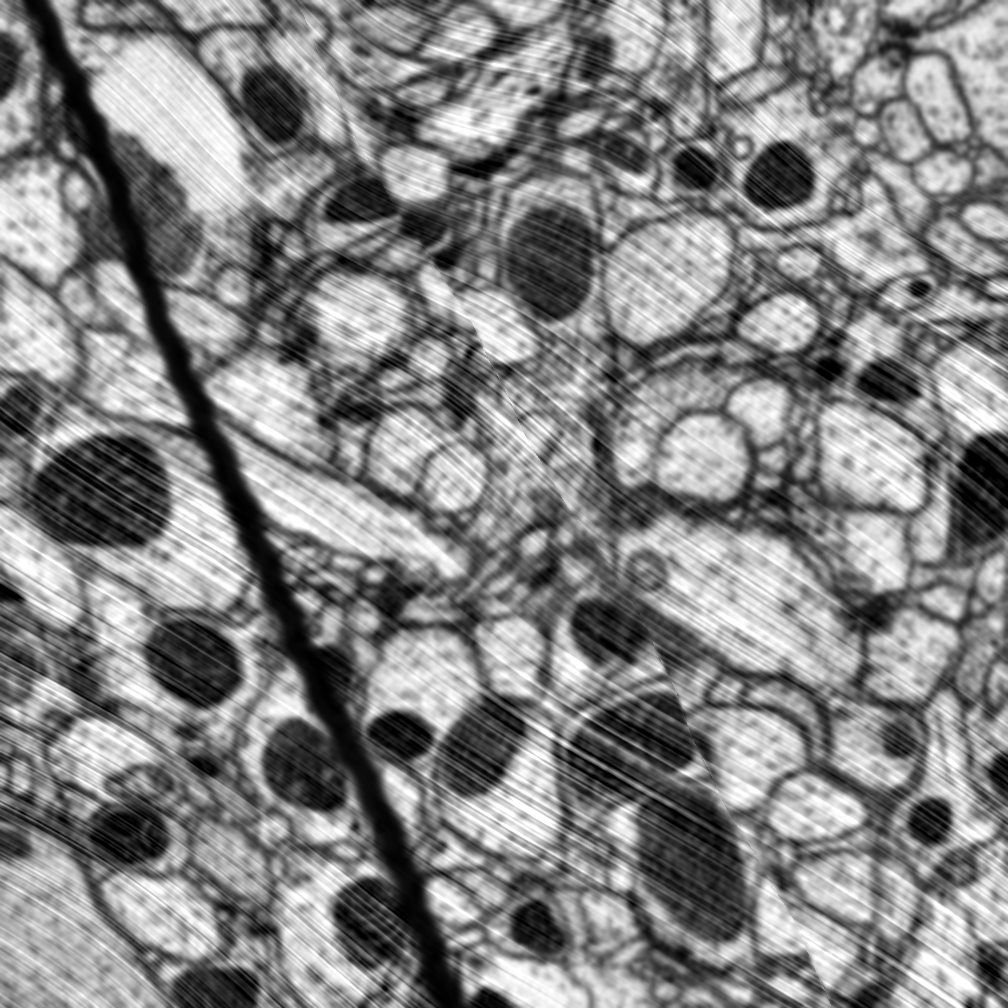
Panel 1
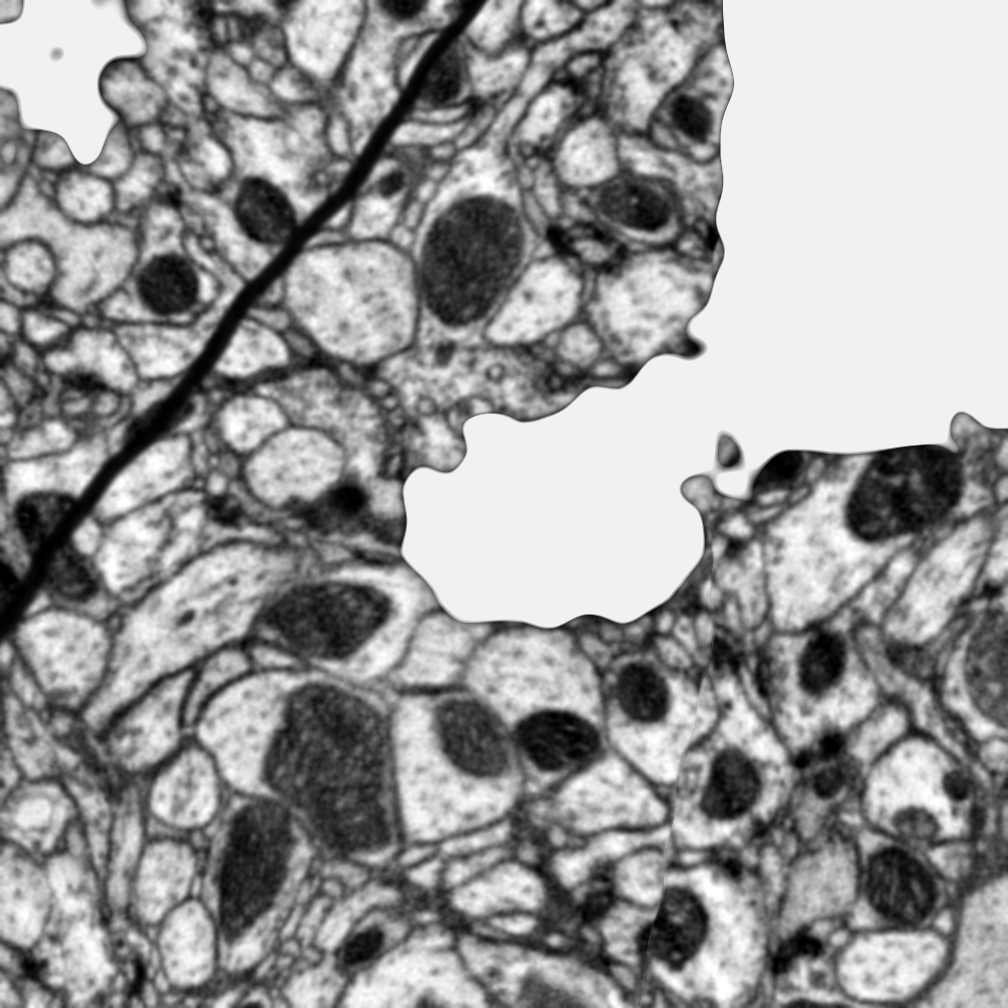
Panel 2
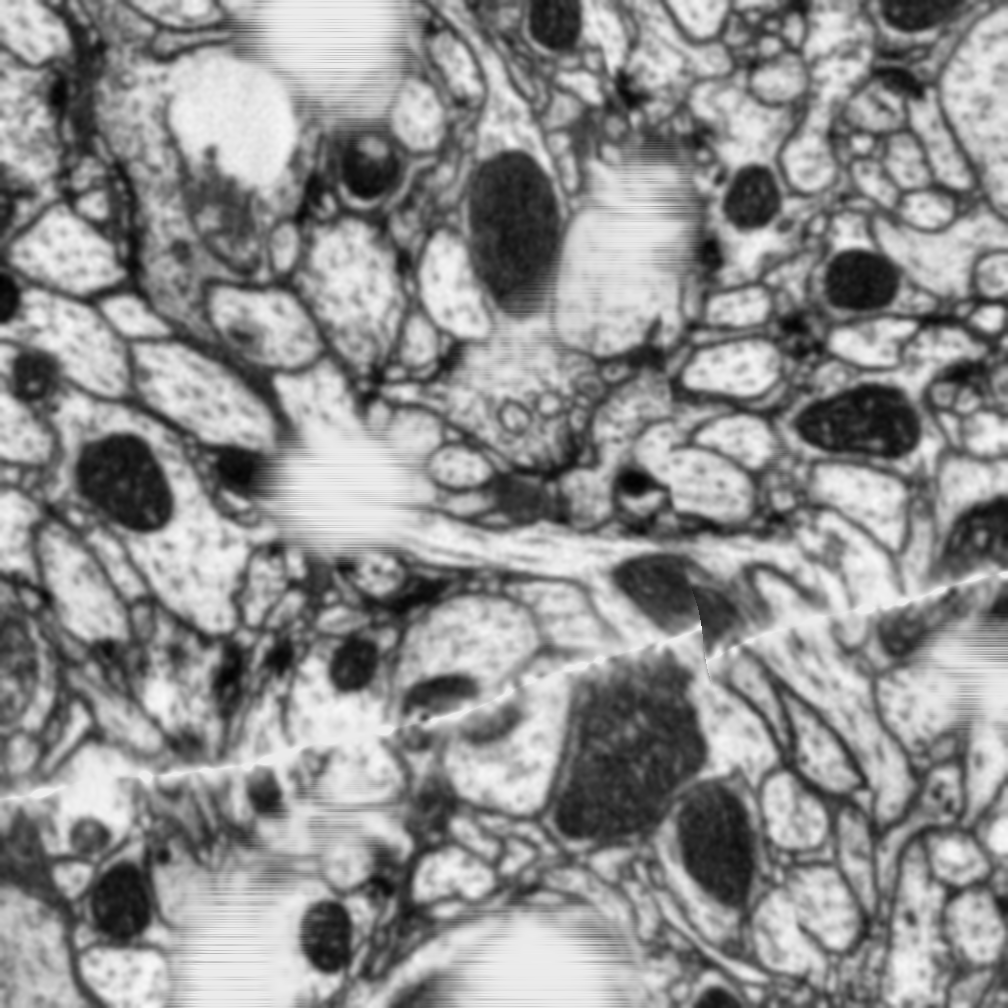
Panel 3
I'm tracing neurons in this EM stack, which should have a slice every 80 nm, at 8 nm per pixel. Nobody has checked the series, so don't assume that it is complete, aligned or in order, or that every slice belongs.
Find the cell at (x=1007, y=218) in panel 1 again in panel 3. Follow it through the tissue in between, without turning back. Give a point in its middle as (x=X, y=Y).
(x=998, y=274)

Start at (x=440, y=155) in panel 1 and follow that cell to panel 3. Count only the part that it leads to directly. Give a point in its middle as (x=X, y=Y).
(x=418, y=117)

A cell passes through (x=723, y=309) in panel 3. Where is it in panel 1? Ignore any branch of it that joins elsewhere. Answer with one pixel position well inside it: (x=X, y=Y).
(x=799, y=263)

